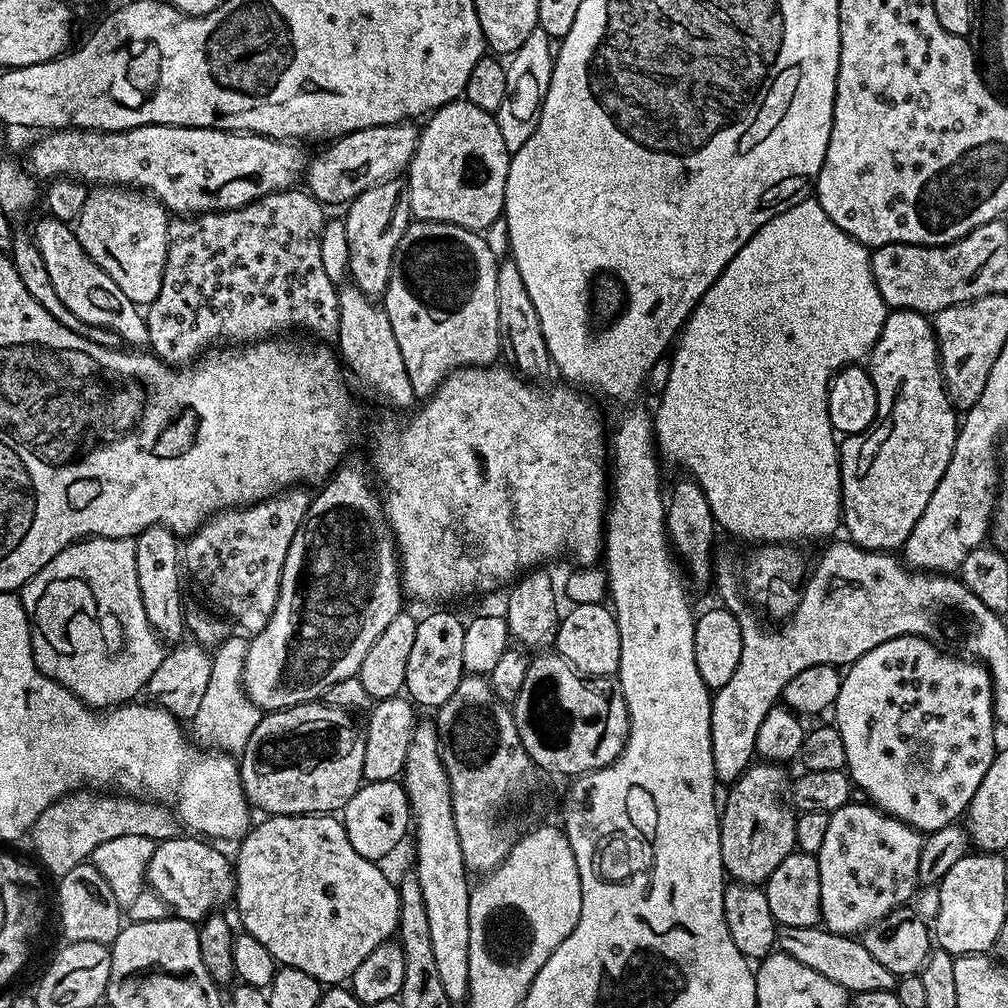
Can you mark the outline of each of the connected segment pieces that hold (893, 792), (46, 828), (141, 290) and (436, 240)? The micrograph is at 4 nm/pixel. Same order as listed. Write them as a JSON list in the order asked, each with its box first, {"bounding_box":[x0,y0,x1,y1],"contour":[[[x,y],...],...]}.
[{"bounding_box":[834,636,998,834],"contour":[[[920,636],[890,638],[882,642],[882,646],[874,646],[874,650],[862,654],[862,658],[855,660],[843,673],[838,698],[834,705],[835,712],[834,723],[842,734],[843,744],[846,745],[846,771],[853,785],[865,791],[869,801],[881,812],[894,817],[895,820],[900,820],[903,824],[908,824],[921,834],[942,830],[948,824],[957,823],[967,813],[968,804],[974,798],[982,778],[986,778],[986,770],[990,770],[990,762],[996,757],[998,751],[998,743],[996,744],[998,724],[992,711],[991,672],[983,664],[971,658],[949,654]]]},{"bounding_box":[30,790,178,878],"contour":[[[77,790],[60,797],[46,810],[42,810],[42,814],[31,826],[30,837],[36,847],[37,858],[53,872],[53,877],[59,878],[74,870],[74,866],[85,863],[92,852],[98,850],[102,842],[110,842],[110,838],[122,838],[122,834],[142,834],[159,842],[169,840],[177,832],[178,824],[173,813],[159,803],[141,803],[136,798],[117,798],[112,794]]]},{"bounding_box":[74,186,169,306],"contour":[[[96,186],[91,189],[82,206],[80,215],[74,221],[78,242],[90,254],[110,278],[122,289],[122,294],[130,298],[137,306],[147,306],[158,298],[158,290],[162,286],[162,274],[166,266],[166,254],[168,253],[168,226],[169,213],[159,200],[153,200],[151,196],[140,190],[133,190],[127,186]]]},{"bounding_box":[382,219,501,398],"contour":[[[413,219],[406,226],[406,234],[402,234],[402,242],[394,250],[394,262],[390,270],[388,285],[382,297],[382,307],[390,318],[390,326],[394,326],[394,338],[398,338],[398,350],[402,350],[402,362],[406,362],[406,374],[410,374],[410,386],[418,398],[427,398],[439,388],[450,373],[460,368],[475,368],[477,366],[492,366],[501,355],[500,331],[498,330],[498,256],[492,253],[490,245],[479,232],[471,232],[462,226],[454,226],[446,222]]]}]

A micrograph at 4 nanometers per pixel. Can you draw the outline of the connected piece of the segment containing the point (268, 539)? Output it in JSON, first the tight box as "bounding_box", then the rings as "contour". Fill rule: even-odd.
{"bounding_box":[182,486,310,634],"contour":[[[293,486],[285,491],[279,492],[277,496],[270,496],[266,500],[260,501],[259,504],[249,504],[239,510],[225,510],[222,512],[216,513],[214,516],[209,516],[205,520],[204,525],[197,532],[193,532],[191,536],[187,537],[182,544],[182,568],[186,573],[187,579],[188,576],[190,579],[196,583],[196,588],[213,604],[211,607],[215,609],[217,613],[225,621],[237,624],[240,629],[248,634],[255,634],[263,630],[266,626],[266,622],[270,622],[270,614],[274,610],[274,606],[278,602],[278,590],[280,589],[280,579],[282,578],[282,566],[286,562],[286,550],[290,550],[290,541],[293,540],[294,534],[298,534],[298,526],[304,520],[304,515],[308,509],[310,503],[309,493],[304,493],[305,489],[300,486]]]}

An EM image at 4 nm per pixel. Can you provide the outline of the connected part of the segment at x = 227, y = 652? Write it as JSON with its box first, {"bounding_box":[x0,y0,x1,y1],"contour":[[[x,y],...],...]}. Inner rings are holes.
{"bounding_box":[190,635,262,754],"contour":[[[243,635],[231,636],[215,645],[211,653],[210,682],[198,706],[198,714],[194,714],[190,722],[190,736],[201,749],[239,754],[244,751],[246,742],[250,742],[250,734],[254,734],[262,713],[244,693],[244,659],[248,653],[248,640]]]}

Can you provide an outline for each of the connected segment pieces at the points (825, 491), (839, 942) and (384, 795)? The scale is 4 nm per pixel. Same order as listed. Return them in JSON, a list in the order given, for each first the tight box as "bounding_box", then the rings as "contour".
[{"bounding_box":[654,198,889,544],"contour":[[[809,198],[798,202],[798,206],[790,206],[790,210],[782,210],[782,214],[778,214],[774,218],[770,218],[770,222],[766,222],[752,235],[750,242],[746,242],[746,246],[742,246],[742,250],[738,250],[738,254],[734,254],[734,258],[730,258],[730,262],[726,266],[726,270],[722,270],[722,274],[714,282],[714,286],[710,286],[710,290],[706,290],[706,294],[702,294],[702,298],[697,302],[696,308],[689,314],[684,322],[684,327],[678,333],[678,339],[674,344],[674,351],[671,353],[671,366],[669,382],[662,387],[660,393],[660,405],[657,406],[656,412],[654,408],[654,435],[656,437],[656,447],[661,457],[668,456],[668,460],[672,464],[677,464],[680,468],[685,468],[687,475],[698,482],[698,486],[702,486],[702,490],[706,494],[706,502],[710,502],[710,510],[715,518],[717,525],[721,529],[724,528],[728,532],[733,532],[736,536],[741,536],[744,540],[756,540],[752,542],[763,542],[765,544],[787,544],[789,542],[797,542],[796,540],[816,540],[819,536],[828,536],[835,528],[839,529],[842,524],[842,513],[840,511],[840,454],[838,451],[838,436],[832,431],[832,423],[828,415],[828,385],[833,375],[845,366],[855,365],[857,362],[863,361],[868,353],[872,351],[873,346],[878,342],[878,334],[882,334],[882,326],[886,322],[889,314],[889,307],[885,304],[882,294],[878,294],[878,286],[874,282],[874,274],[872,273],[872,257],[869,249],[865,245],[859,244],[854,238],[850,238],[850,234],[843,232],[838,226],[834,226],[834,222],[830,222],[826,210],[822,210],[822,206],[815,198]]]},{"bounding_box":[778,926,898,994],"contour":[[[823,926],[814,928],[785,928],[778,932],[779,951],[790,958],[798,958],[802,966],[810,966],[810,970],[818,970],[822,978],[830,978],[830,982],[838,982],[850,994],[869,992],[870,990],[893,991],[898,977],[890,974],[886,966],[882,966],[866,950],[859,939],[851,936],[838,936]]]},{"bounding_box":[342,780,410,862],"contour":[[[387,780],[386,782],[368,782],[361,786],[350,798],[350,802],[342,810],[342,823],[354,850],[362,854],[368,860],[377,862],[383,861],[383,856],[388,856],[400,844],[400,839],[410,832],[410,809],[408,807],[408,796],[404,792],[403,783],[396,780]]]}]

